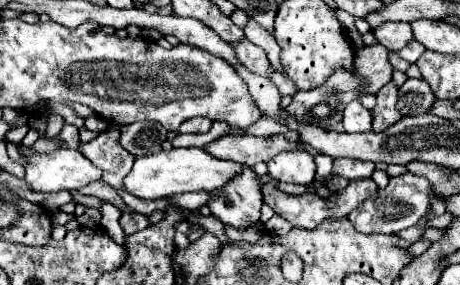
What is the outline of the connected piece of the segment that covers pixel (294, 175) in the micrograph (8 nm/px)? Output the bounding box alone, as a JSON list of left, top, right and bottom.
[269,149,315,185]

